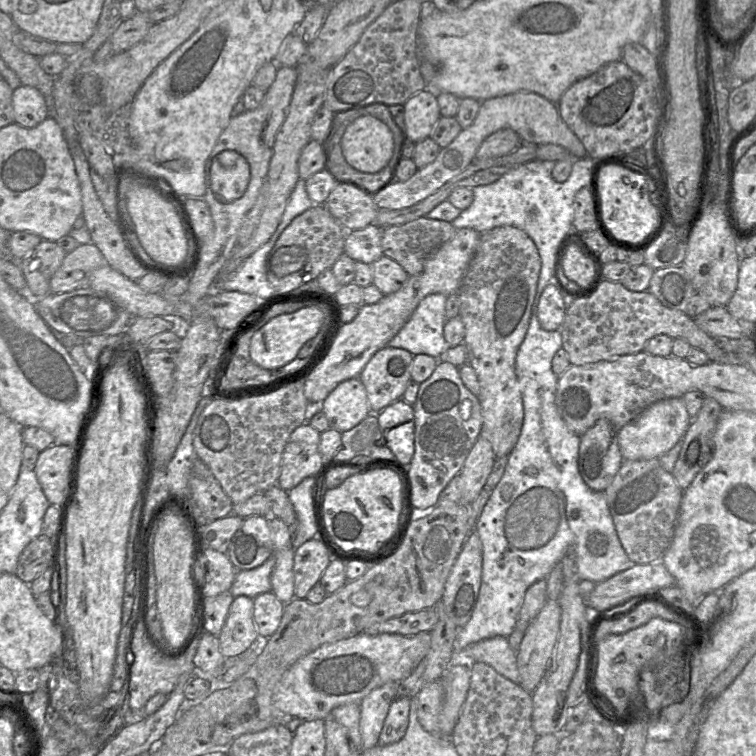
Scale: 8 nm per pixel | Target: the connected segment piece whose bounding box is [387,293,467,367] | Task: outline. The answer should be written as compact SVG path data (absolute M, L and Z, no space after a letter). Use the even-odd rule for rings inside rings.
M435 293L424 297L409 320L400 329L400 331L389 341L389 347L402 348L409 351L412 355L425 354L454 364L457 367L467 363L467 348L464 343L457 346L448 346L444 338L444 325L446 319L446 300L447 296Z

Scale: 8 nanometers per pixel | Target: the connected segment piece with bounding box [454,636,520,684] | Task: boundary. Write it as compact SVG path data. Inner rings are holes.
M496 636L496 637L484 639L468 646L463 650L457 650L457 637L456 637L456 660L454 662L460 662L460 663L483 662L491 666L493 669L495 669L500 675L502 675L506 679L516 684L520 684L520 673L517 666L517 654L510 647L507 637Z

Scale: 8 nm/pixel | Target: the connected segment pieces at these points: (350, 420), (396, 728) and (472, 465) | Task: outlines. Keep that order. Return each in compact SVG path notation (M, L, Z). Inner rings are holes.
M359 377L341 382L323 401L323 412L330 427L340 432L354 428L370 415L367 392Z
M396 697L392 702L379 736L379 745L388 745L400 741L406 733L409 723L410 698Z
M479 436L459 473L462 479L461 502L471 504L483 489L496 460L491 443Z

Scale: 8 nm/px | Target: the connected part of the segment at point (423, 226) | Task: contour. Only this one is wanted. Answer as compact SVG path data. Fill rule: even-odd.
M420 217L402 225L382 228L383 255L396 261L409 276L415 276L423 271L425 262L445 242L456 233L456 228L447 221Z

